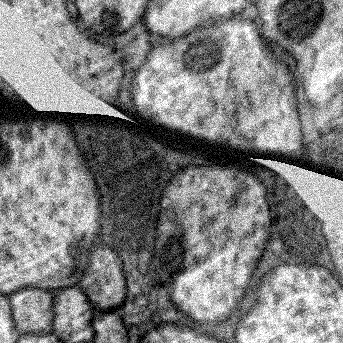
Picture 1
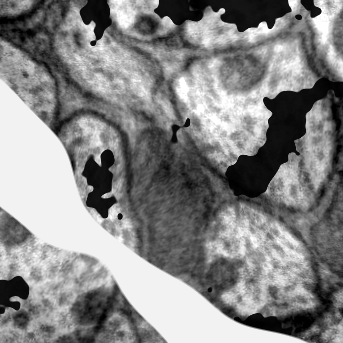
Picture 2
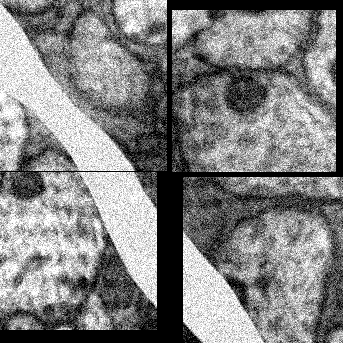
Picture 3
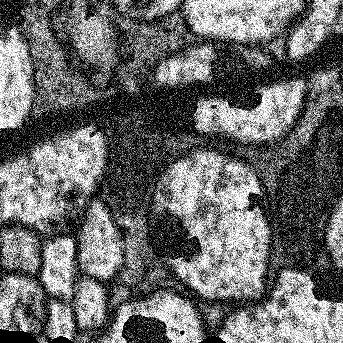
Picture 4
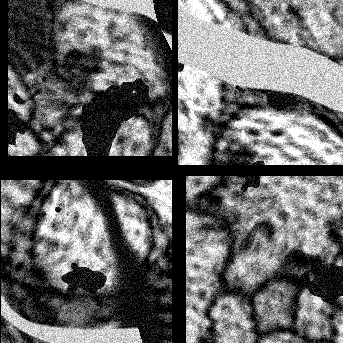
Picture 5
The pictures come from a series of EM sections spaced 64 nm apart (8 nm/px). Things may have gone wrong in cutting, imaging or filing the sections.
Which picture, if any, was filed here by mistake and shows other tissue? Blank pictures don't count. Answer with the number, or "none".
none

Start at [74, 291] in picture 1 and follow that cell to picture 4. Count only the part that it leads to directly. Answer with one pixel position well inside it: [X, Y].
[59, 257]

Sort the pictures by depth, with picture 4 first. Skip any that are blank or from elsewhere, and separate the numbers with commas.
4, 3, 2, 5, 1

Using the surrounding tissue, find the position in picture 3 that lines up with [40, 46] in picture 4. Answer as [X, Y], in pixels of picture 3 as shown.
[60, 73]

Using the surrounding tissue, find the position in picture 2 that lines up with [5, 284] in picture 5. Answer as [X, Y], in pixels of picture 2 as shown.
[164, 144]

